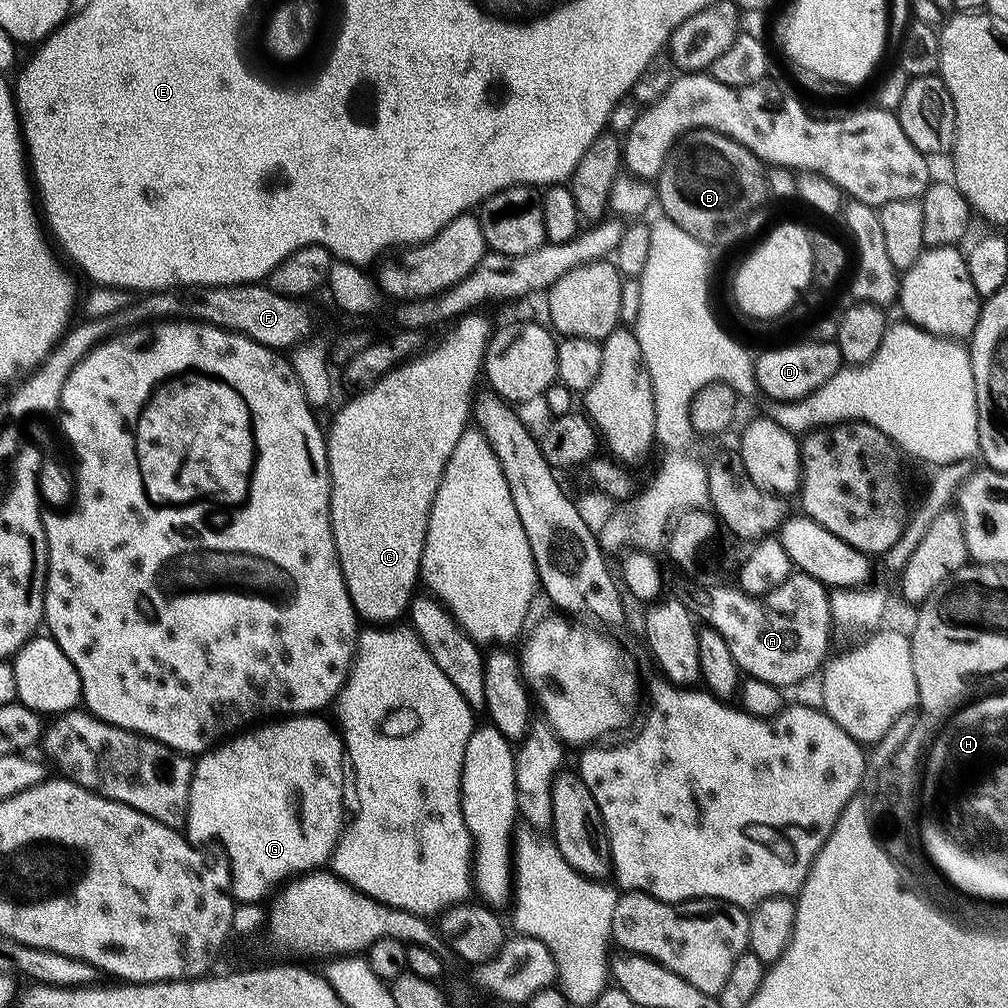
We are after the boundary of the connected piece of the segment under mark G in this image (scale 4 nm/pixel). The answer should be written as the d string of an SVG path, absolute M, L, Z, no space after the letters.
M292 714L287 718L277 719L275 722L261 723L251 730L241 731L239 734L233 735L231 738L225 739L223 742L209 748L207 752L203 753L195 761L192 769L192 781L190 782L188 817L184 823L186 835L197 846L204 846L207 840L217 840L224 847L224 852L228 855L226 860L230 865L232 894L239 903L254 904L263 901L264 895L267 897L273 889L283 885L289 878L299 877L301 874L307 874L319 869L321 866L327 865L331 861L332 851L336 849L336 843L340 841L340 833L346 827L346 815L344 816L346 753L344 751L344 741L337 725L331 719L328 719L329 721L323 720L322 717L323 715L320 714Z

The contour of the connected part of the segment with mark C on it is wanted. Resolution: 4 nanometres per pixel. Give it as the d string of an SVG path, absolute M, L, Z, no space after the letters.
M469 314L461 316L447 329L448 333L437 342L436 345L425 347L423 351L400 364L390 374L386 374L373 388L366 388L355 393L356 396L349 404L344 404L336 412L332 425L327 425L326 439L328 442L328 473L332 479L332 501L330 502L330 514L332 515L332 533L334 534L334 546L338 554L338 562L342 570L342 578L346 582L347 592L350 594L351 604L356 610L356 615L361 621L372 626L388 626L400 615L407 613L409 604L413 599L415 586L420 580L420 563L422 562L422 550L428 533L430 522L430 510L434 498L438 494L438 486L444 477L446 462L450 462L450 454L454 454L454 446L458 446L458 438L462 438L465 428L469 427L472 414L472 401L477 391L476 379L479 381L484 366L484 351L488 345L488 337L492 335L493 325L488 325L484 314Z

